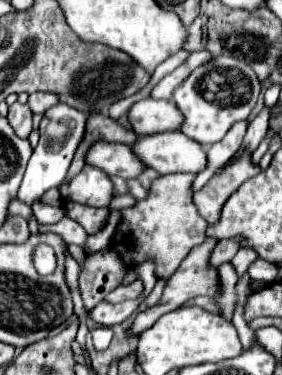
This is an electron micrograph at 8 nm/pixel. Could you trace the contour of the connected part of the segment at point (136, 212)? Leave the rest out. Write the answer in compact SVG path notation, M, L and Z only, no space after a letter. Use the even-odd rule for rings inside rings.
M176 173L176 175L162 175L152 181L146 199L136 201L130 209L122 209L122 221L110 241L110 249L118 253L126 267L124 283L132 283L138 279L136 267L144 261L154 261L154 275L156 279L168 279L178 265L186 259L192 247L204 241L204 231L208 223L198 215L198 209L192 201L190 183L196 175L192 173Z

